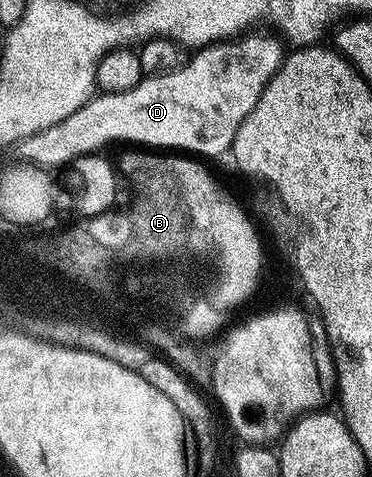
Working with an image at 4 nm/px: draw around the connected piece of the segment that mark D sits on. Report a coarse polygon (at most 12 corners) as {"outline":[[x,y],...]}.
{"outline":[[256,33],[19,143],[67,167],[107,142],[216,158],[286,57]]}

